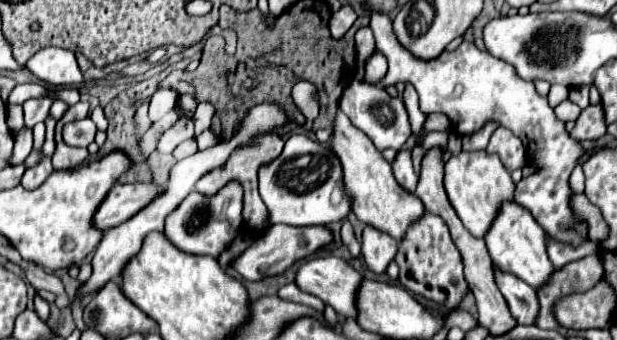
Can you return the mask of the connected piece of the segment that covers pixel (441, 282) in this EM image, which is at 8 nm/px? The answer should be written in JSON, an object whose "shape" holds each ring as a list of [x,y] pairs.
{"shape":[[[424,212],[422,218],[418,218],[404,234],[404,238],[398,244],[398,252],[394,262],[398,264],[398,282],[406,286],[412,294],[424,296],[426,300],[436,302],[438,306],[446,310],[454,310],[462,298],[470,292],[470,286],[464,278],[464,266],[462,256],[456,248],[456,244],[450,238],[446,222],[430,212]]]}

